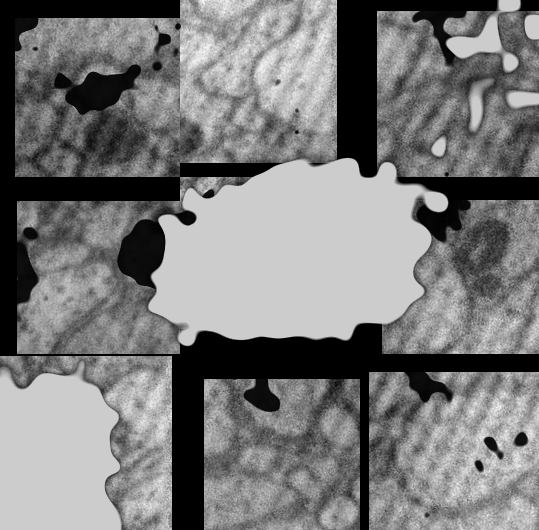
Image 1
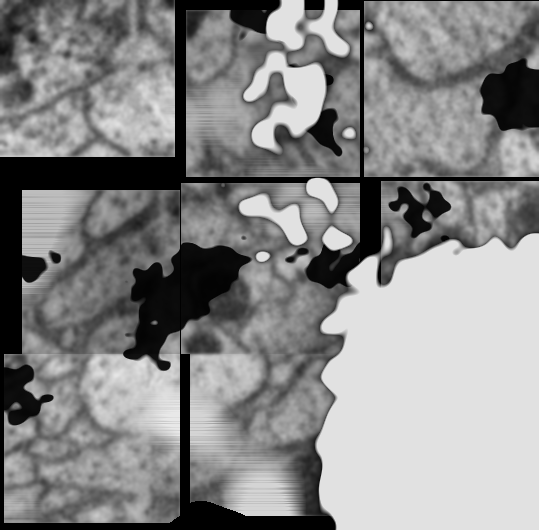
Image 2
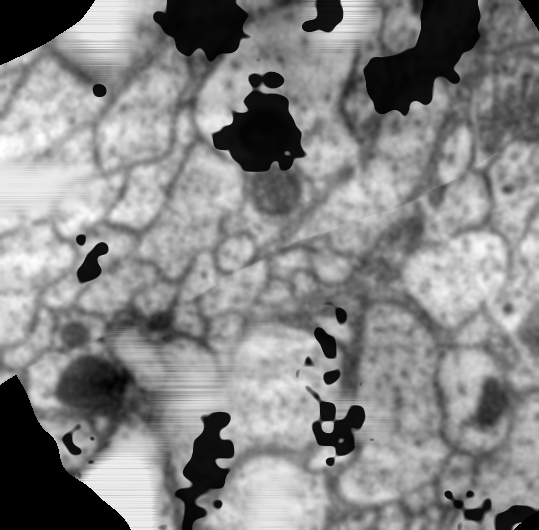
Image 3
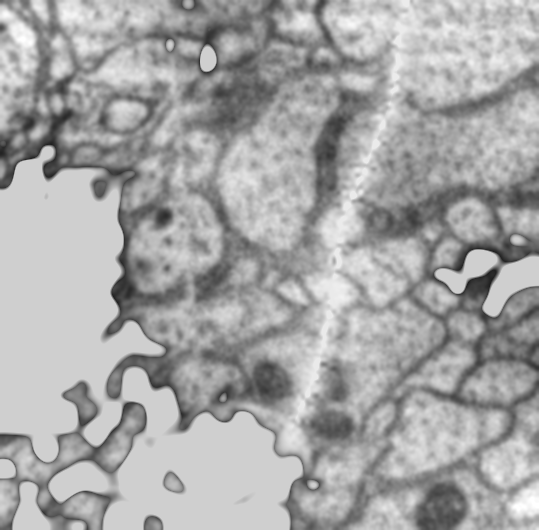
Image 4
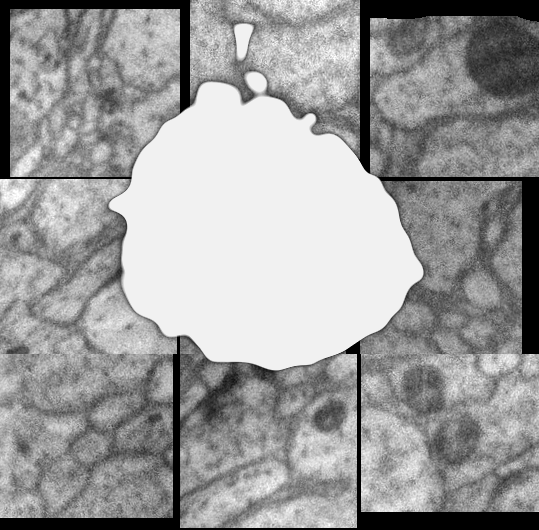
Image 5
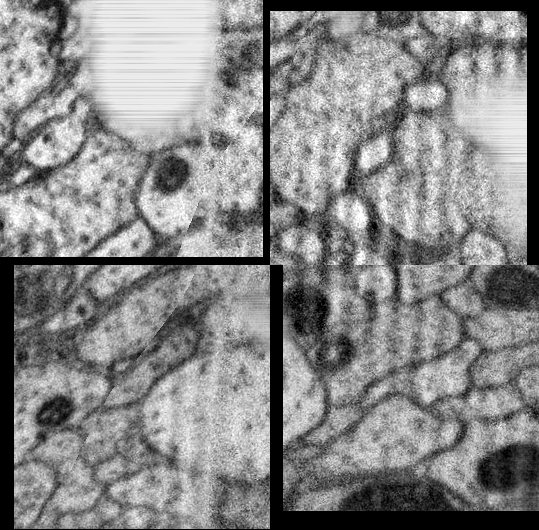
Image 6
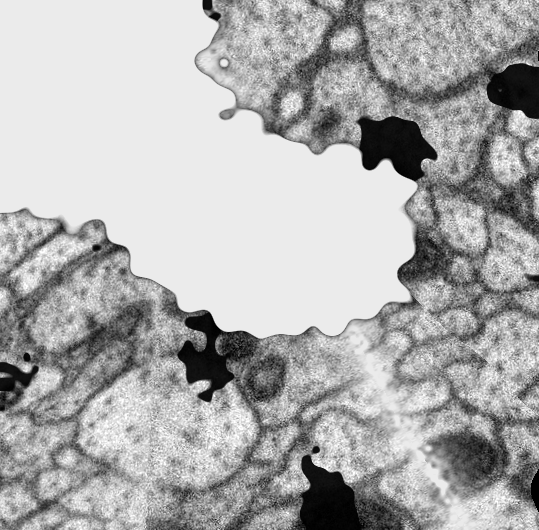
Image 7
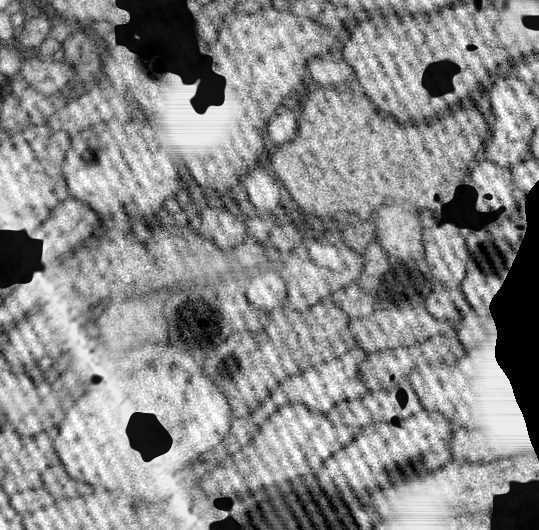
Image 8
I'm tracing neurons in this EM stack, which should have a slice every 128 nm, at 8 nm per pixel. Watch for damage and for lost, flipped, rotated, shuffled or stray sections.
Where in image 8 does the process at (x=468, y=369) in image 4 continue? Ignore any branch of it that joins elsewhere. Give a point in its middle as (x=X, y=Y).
(x=323, y=389)

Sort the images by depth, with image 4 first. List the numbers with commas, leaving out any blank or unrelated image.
4, 1, 5, 7, 6, 8, 2, 3

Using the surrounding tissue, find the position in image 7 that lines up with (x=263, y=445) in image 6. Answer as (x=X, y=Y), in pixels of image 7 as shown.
(x=200, y=449)

